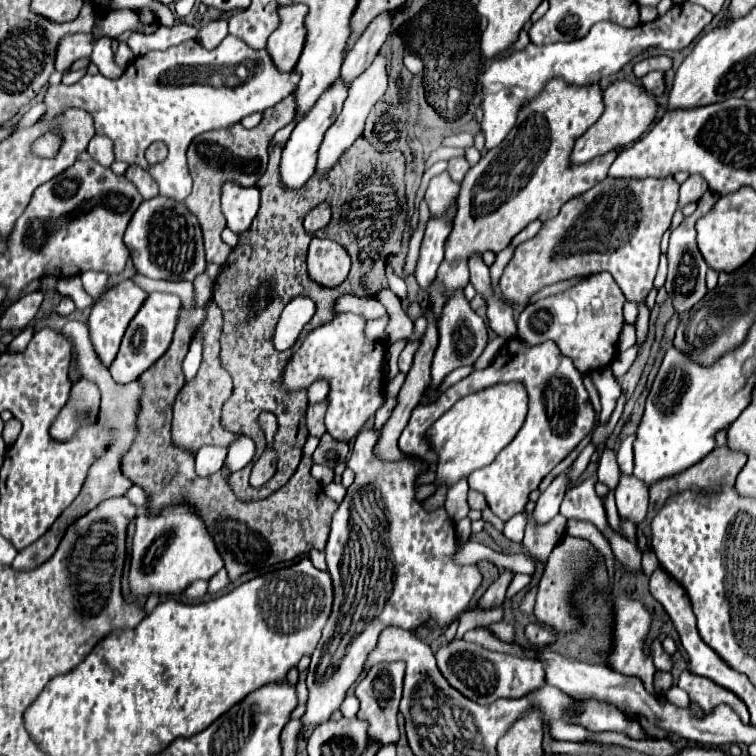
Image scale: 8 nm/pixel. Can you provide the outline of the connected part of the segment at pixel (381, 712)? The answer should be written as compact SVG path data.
M401 662L375 664L355 688L355 694L361 700L357 718L365 720L369 724L369 738L373 738L381 744L391 744L391 742L399 740L397 712L399 712L399 700L401 700L401 690L403 690L403 676L405 676L405 664L401 664Z

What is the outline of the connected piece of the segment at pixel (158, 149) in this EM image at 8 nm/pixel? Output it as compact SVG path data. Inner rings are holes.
M162 142L151 144L146 152L145 158L149 164L156 164L162 162L167 157L167 147L162 145Z

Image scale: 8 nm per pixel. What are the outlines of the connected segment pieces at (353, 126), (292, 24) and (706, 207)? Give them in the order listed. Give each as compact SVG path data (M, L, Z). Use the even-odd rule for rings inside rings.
M377 56L375 62L359 76L353 80L351 88L349 88L349 96L343 104L343 112L339 114L339 118L335 120L335 124L325 132L325 138L323 138L323 144L317 152L317 164L315 164L315 174L325 174L329 172L337 160L345 154L345 150L349 146L353 146L353 142L357 138L363 136L363 126L365 126L365 120L371 112L371 108L377 104L377 100L385 94L387 90L387 72L385 72L385 58L383 56Z
M305 4L279 8L281 24L267 40L267 52L279 72L291 72L293 66L297 64L297 58L305 42L305 26L303 26L305 14L307 14Z
M707 192L699 202L697 202L697 210L687 216L673 232L671 232L671 242L669 242L669 274L667 274L667 282L665 282L665 288L667 288L667 294L673 298L673 306L679 314L687 312L693 304L697 304L701 300L701 296L705 296L707 292L707 286L705 286L705 272L707 272L707 264L697 248L697 242L695 242L695 222L707 214L711 210L711 206L715 204L717 196Z

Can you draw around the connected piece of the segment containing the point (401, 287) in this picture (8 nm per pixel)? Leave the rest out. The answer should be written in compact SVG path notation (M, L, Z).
M387 266L387 282L389 282L389 288L399 296L399 300L405 300L407 296L407 288L405 288L405 280L401 280L391 266Z

